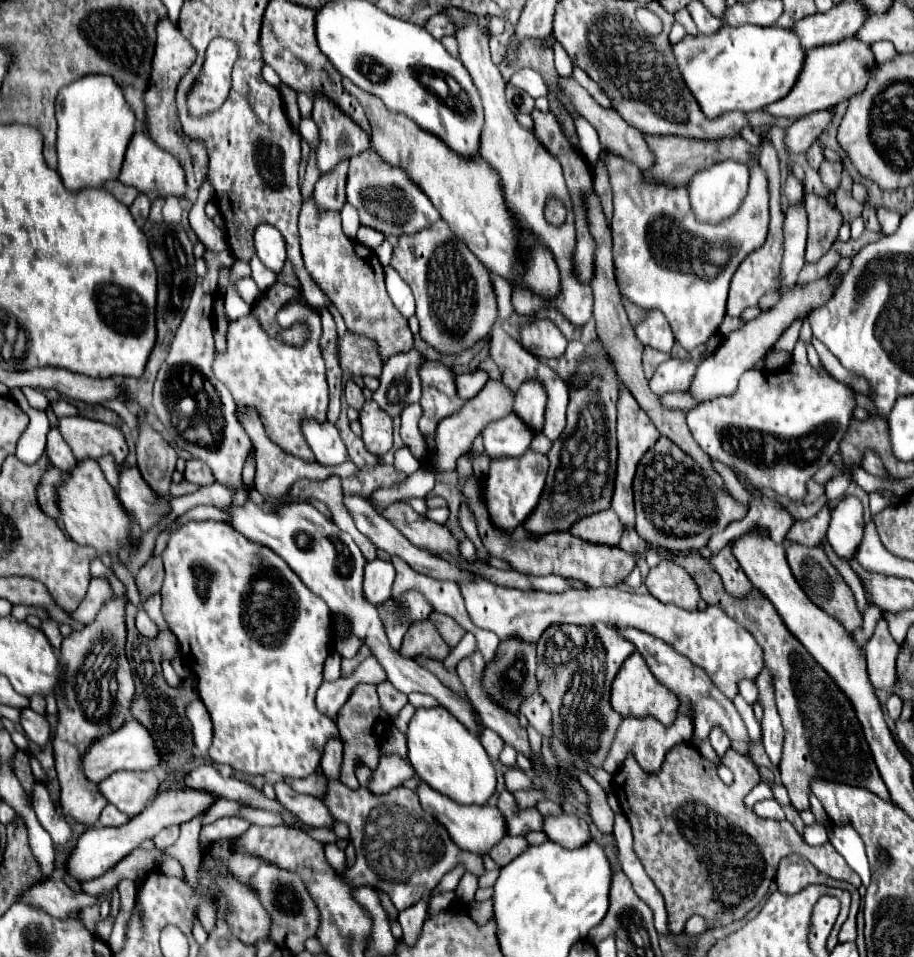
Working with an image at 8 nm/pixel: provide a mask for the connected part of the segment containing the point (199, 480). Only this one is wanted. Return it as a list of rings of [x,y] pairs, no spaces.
[[[189,460],[187,468],[185,468],[185,480],[195,482],[199,486],[211,486],[215,482],[215,476],[211,474],[211,470],[209,470],[209,466],[205,462]]]

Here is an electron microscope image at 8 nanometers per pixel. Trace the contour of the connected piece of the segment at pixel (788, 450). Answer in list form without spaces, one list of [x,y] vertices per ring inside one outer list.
[[[805,320],[801,326],[801,336],[797,350],[793,352],[791,364],[775,374],[763,374],[757,370],[747,370],[739,380],[739,388],[733,396],[721,396],[709,400],[687,414],[689,430],[695,442],[713,458],[721,460],[727,466],[739,468],[755,488],[771,488],[777,494],[789,496],[791,500],[801,500],[805,496],[805,482],[811,472],[825,466],[833,454],[839,450],[841,440],[849,432],[853,410],[855,410],[855,392],[849,384],[835,380],[825,368],[813,368],[807,360],[805,342],[811,340],[811,326]]]

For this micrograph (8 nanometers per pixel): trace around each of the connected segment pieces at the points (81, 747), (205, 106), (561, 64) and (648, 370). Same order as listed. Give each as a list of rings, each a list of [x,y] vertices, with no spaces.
[[[115,594],[109,598],[91,624],[81,630],[73,630],[67,638],[63,638],[59,650],[59,664],[63,666],[63,672],[61,690],[55,694],[59,724],[53,736],[53,758],[61,784],[61,810],[65,816],[83,824],[97,824],[99,814],[107,804],[105,796],[99,792],[99,784],[87,780],[83,774],[83,754],[87,754],[87,748],[95,740],[125,724],[131,714],[131,700],[135,694],[135,682],[125,656],[125,604],[127,596]]]
[[[217,38],[209,44],[203,74],[199,82],[195,82],[187,102],[191,106],[191,114],[207,114],[207,110],[219,110],[223,106],[223,98],[227,98],[227,90],[231,84],[231,66],[235,64],[235,44],[225,38]]]
[[[559,42],[555,44],[555,68],[565,78],[569,78],[571,76],[571,70],[573,70],[573,62],[571,62],[571,58],[567,58],[567,52],[561,48]]]
[[[645,348],[645,352],[643,352],[643,368],[645,368],[645,376],[651,378],[653,372],[655,372],[655,368],[657,368],[661,362],[665,362],[665,360],[669,360],[669,354],[663,354],[663,352],[653,350],[653,348]]]

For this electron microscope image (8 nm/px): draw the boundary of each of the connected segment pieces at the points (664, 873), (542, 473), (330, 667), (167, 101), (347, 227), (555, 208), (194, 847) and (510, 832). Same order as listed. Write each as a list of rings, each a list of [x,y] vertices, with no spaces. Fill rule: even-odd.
[[[689,742],[677,744],[667,752],[659,774],[645,774],[633,756],[625,758],[623,768],[613,774],[613,792],[619,798],[621,810],[633,828],[633,850],[641,860],[647,876],[665,898],[669,930],[673,934],[681,934],[687,918],[693,914],[703,916],[715,926],[727,926],[741,920],[767,894],[767,888],[775,878],[777,864],[787,854],[801,854],[823,874],[845,880],[857,888],[861,886],[859,876],[847,866],[847,862],[831,846],[831,842],[825,842],[821,846],[807,846],[789,820],[763,820],[745,806],[745,796],[761,782],[759,770],[747,754],[729,748],[721,758],[721,763],[735,776],[731,786],[721,782],[717,764],[707,762]]]
[[[527,450],[519,458],[495,458],[491,460],[489,472],[483,480],[483,504],[489,512],[491,524],[501,532],[513,532],[521,526],[537,508],[541,492],[545,488],[545,478],[549,470],[549,460],[545,454]]]
[[[337,652],[329,654],[329,658],[325,660],[325,668],[323,668],[325,680],[335,680],[335,678],[341,676],[341,674],[339,674],[339,662],[341,662],[341,656],[339,656]]]
[[[161,18],[157,24],[157,46],[155,46],[155,58],[153,58],[153,70],[151,70],[151,88],[145,92],[145,102],[147,102],[147,134],[155,140],[155,144],[169,154],[173,154],[185,174],[187,174],[187,198],[195,202],[197,190],[203,184],[207,170],[209,170],[209,158],[207,158],[207,148],[203,144],[189,144],[189,140],[181,132],[181,122],[177,116],[177,106],[175,106],[175,92],[179,80],[185,76],[185,72],[193,66],[197,58],[195,48],[191,42],[179,32],[179,28],[169,20]]]
[[[345,204],[343,212],[341,212],[341,224],[343,224],[345,236],[347,236],[349,240],[355,240],[357,228],[359,228],[361,224],[359,224],[359,218],[355,216],[355,208],[353,208],[353,206],[347,206],[347,204]]]
[[[549,198],[545,204],[545,220],[553,226],[561,226],[565,222],[567,210],[559,198]]]
[[[205,813],[200,814],[195,820],[190,820],[180,825],[180,837],[167,853],[176,857],[185,870],[185,878],[195,893],[201,890],[199,882],[199,865],[202,853],[199,849],[199,834],[202,829],[201,820]]]
[[[501,792],[497,800],[497,808],[503,812],[507,820],[507,836],[523,836],[531,830],[541,830],[541,814],[535,808],[521,810],[511,792]]]

